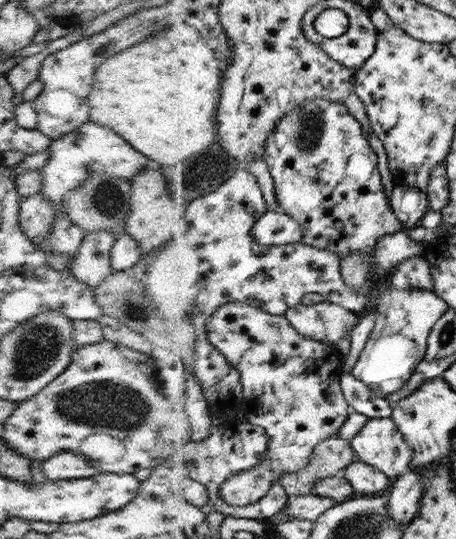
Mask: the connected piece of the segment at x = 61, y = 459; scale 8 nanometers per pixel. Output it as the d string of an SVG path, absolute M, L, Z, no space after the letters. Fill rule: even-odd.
M62 452L54 454L51 458L44 460L41 470L47 479L52 481L87 478L100 474L92 463L77 453Z

